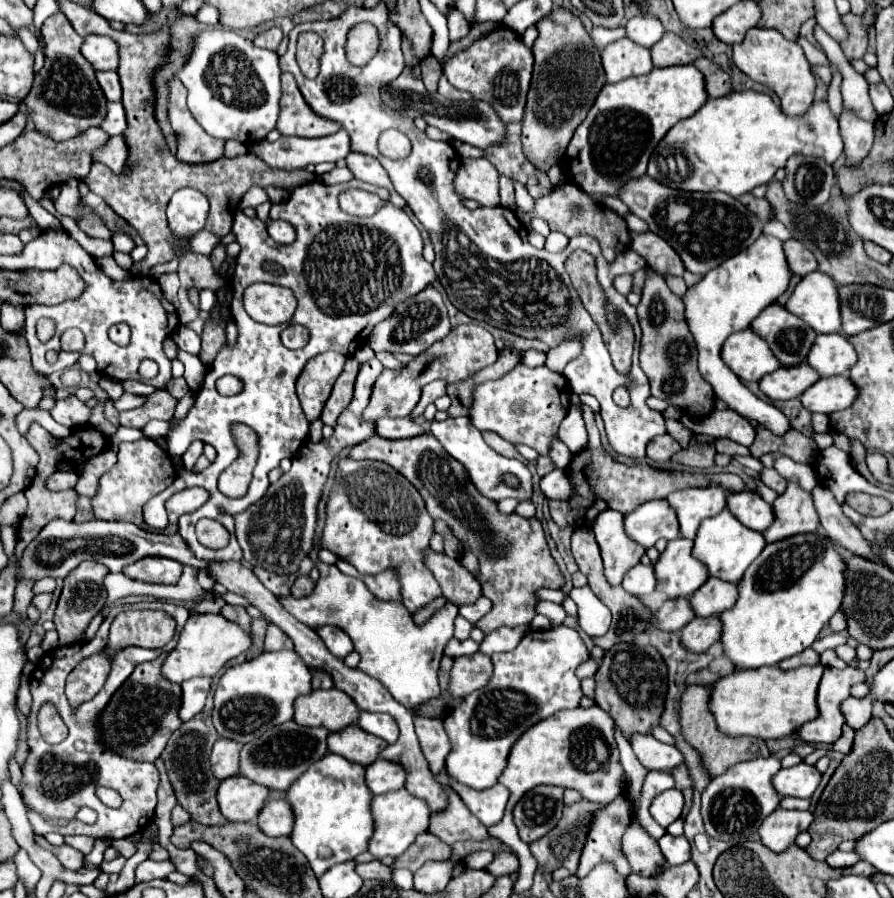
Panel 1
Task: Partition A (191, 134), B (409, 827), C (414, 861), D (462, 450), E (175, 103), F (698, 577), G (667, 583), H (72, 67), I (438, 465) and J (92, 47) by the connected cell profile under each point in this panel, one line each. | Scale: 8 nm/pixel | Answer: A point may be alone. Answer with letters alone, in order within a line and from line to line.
A E
B
C
D
F G
H
I
J

